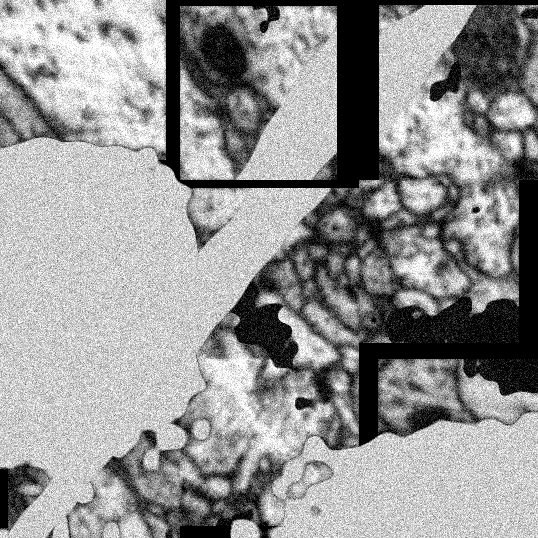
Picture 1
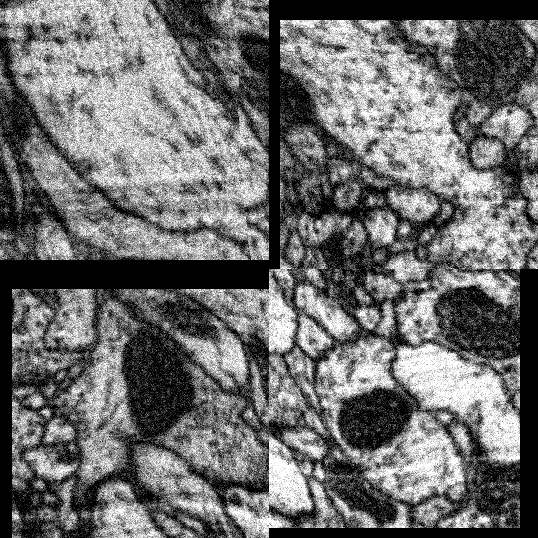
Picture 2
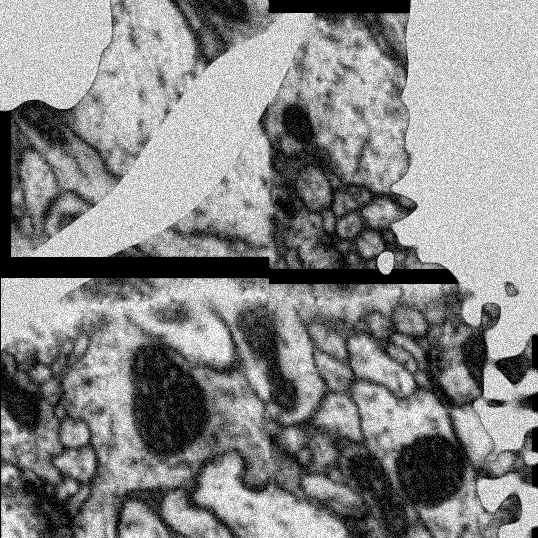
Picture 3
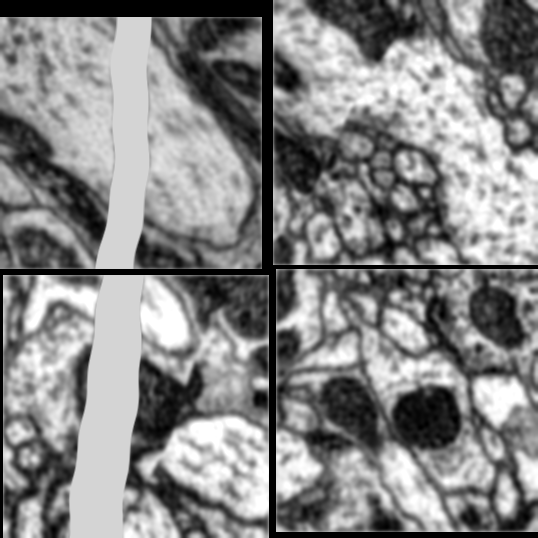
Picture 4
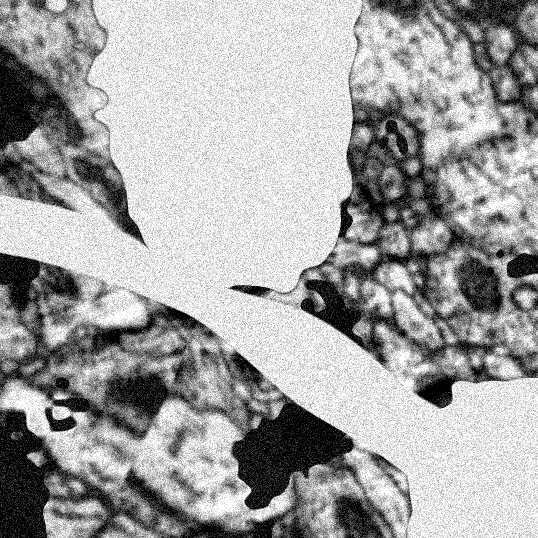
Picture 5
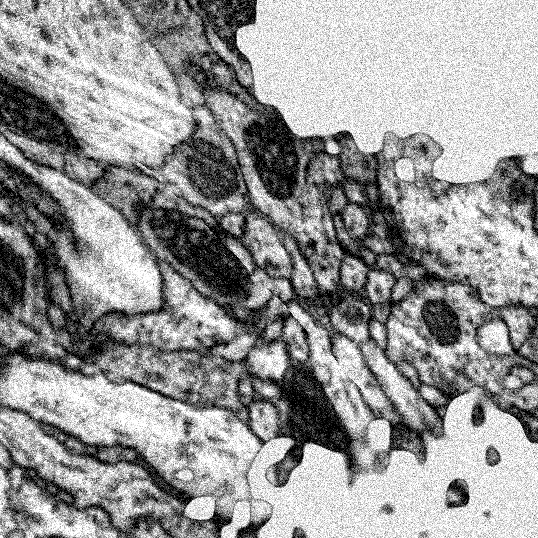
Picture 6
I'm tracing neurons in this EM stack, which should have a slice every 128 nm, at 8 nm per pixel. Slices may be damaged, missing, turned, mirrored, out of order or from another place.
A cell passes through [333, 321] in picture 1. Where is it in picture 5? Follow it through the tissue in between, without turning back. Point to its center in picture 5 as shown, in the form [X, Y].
[412, 321]

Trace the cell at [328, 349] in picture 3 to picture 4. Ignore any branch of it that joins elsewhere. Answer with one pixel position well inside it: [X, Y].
[370, 310]

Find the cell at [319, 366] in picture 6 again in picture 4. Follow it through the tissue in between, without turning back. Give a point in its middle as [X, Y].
[349, 411]

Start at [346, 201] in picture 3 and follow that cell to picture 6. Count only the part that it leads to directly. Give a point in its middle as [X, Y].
[355, 193]

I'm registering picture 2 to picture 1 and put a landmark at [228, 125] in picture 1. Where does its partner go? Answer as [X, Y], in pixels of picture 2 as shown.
[263, 113]

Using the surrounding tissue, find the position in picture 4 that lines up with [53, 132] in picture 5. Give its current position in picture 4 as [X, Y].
[16, 152]

